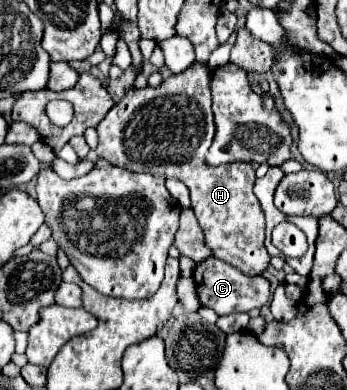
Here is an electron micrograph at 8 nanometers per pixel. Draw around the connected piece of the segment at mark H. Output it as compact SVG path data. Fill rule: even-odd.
M195 61L189 69L169 75L157 87L127 89L123 99L99 123L99 145L95 153L111 165L145 171L155 177L173 177L187 185L191 207L201 225L205 245L213 255L237 267L245 275L261 275L269 265L265 241L265 217L253 193L255 171L249 163L234 162L211 167L205 161L215 137L211 91L211 69ZM243 229L257 229L245 233Z

